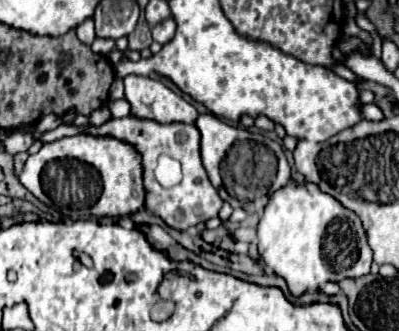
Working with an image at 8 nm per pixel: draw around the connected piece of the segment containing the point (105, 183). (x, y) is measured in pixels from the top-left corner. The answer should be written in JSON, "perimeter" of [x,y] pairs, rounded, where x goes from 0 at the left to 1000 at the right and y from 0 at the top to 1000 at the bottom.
{"perimeter":[[[198,405],[198,411],[178,411],[178,417],[153,417],[153,423],[138,423],[128,435],[113,435],[93,465],[78,465],[73,483],[63,489],[63,508],[48,532],[53,556],[88,592],[98,598],[108,616],[118,616],[123,628],[138,628],[143,640],[153,640],[158,653],[178,659],[178,665],[218,665],[223,653],[233,659],[263,659],[263,653],[313,653],[313,647],[333,647],[343,640],[348,628],[358,628],[363,616],[363,574],[358,574],[358,538],[353,538],[353,477],[343,465],[343,453],[313,429],[298,429],[288,417],[273,417],[273,411],[253,411],[253,417],[238,417],[238,411],[223,411],[223,405]]]}

